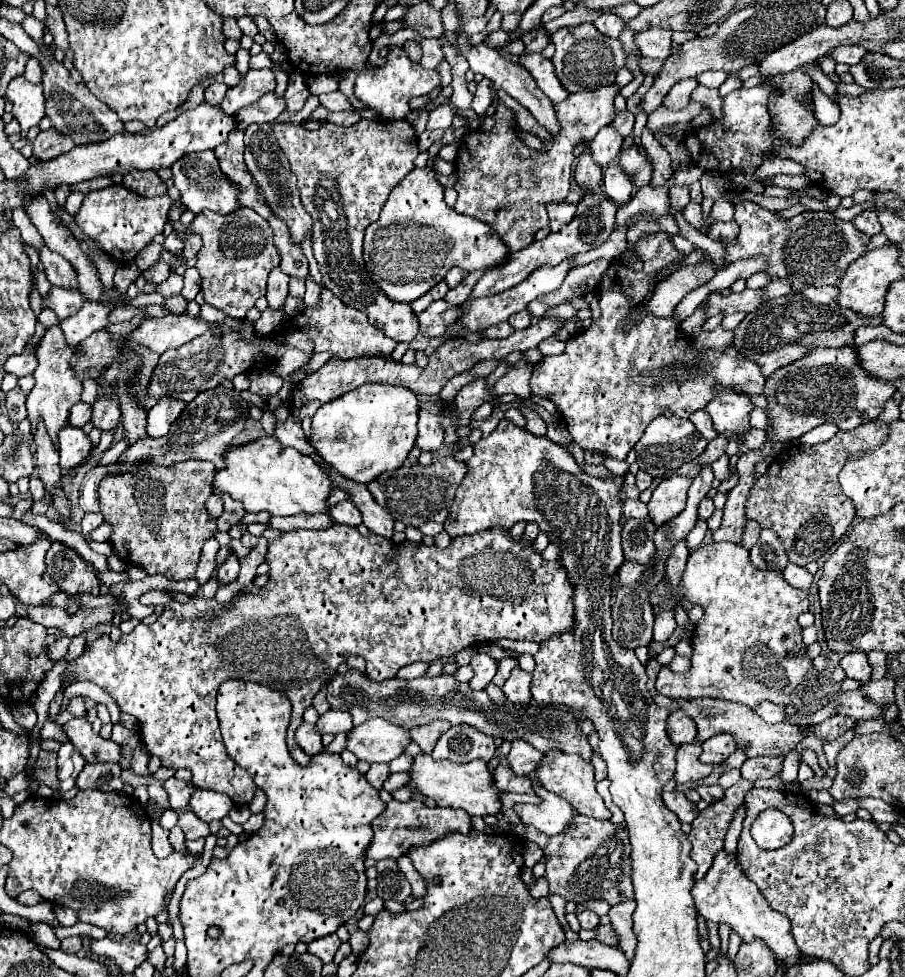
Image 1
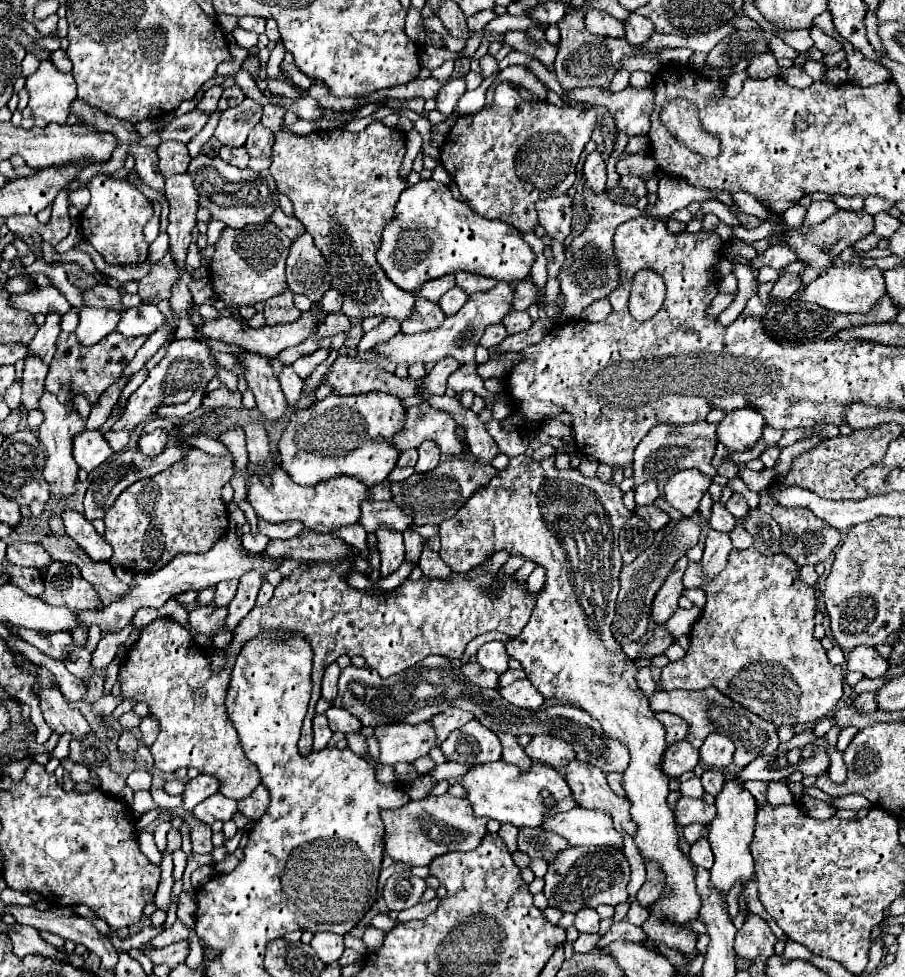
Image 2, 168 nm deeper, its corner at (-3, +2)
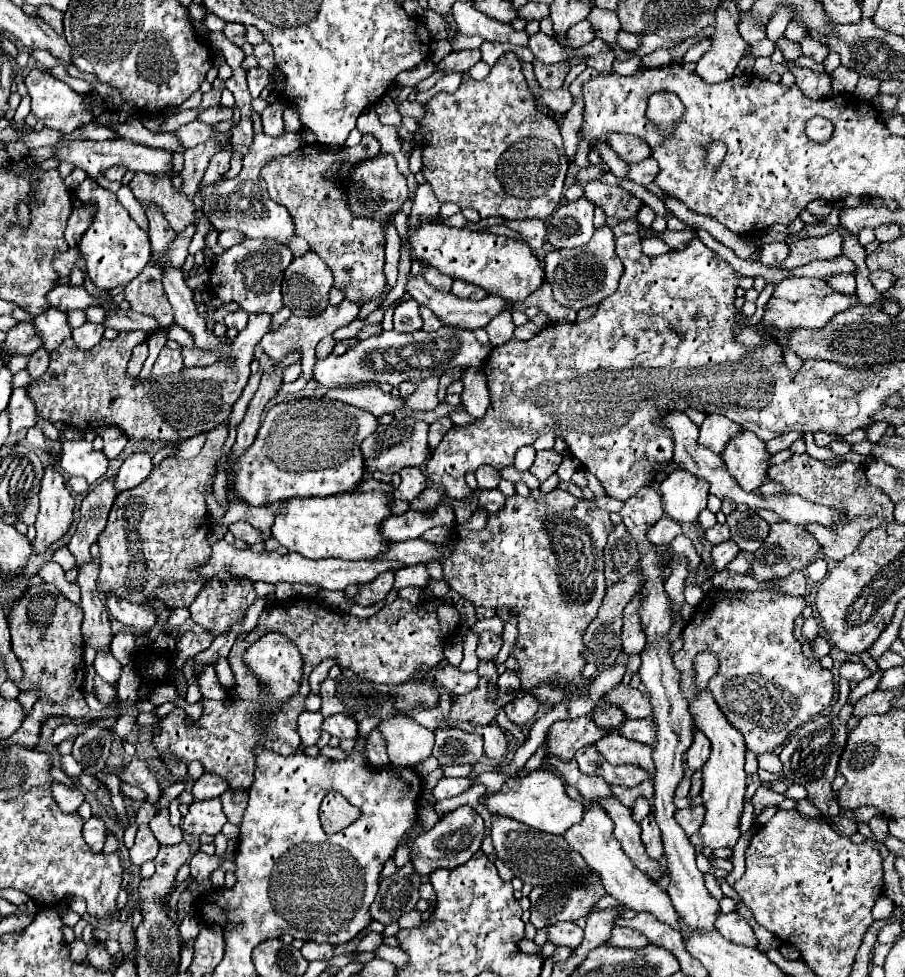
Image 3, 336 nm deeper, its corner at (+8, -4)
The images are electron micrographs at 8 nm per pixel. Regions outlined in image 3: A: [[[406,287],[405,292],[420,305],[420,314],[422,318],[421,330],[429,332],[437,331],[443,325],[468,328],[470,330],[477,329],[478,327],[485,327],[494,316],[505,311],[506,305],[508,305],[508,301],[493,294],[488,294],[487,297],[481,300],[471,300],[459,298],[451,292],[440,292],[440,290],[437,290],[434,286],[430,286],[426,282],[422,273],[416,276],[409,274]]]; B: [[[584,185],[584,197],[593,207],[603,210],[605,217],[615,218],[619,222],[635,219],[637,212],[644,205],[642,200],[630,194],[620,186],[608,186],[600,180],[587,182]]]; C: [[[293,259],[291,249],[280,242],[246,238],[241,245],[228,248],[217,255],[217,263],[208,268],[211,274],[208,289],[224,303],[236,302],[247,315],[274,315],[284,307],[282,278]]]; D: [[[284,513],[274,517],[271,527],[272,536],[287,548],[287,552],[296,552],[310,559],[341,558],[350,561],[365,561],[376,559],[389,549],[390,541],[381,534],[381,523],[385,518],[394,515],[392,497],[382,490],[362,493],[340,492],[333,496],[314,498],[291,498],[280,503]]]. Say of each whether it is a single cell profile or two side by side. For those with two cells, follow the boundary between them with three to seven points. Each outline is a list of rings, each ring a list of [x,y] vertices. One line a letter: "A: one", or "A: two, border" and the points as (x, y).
A: two, border (420, 305), (426, 305), (444, 324)
B: one
C: one
D: one

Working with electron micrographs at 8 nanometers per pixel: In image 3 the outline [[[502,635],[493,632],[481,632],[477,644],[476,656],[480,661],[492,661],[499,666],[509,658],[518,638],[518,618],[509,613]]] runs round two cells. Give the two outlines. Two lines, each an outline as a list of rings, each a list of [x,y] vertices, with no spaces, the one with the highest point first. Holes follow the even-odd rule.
[[[509,613],[507,622],[504,624],[505,628],[502,633],[503,646],[501,646],[501,650],[499,650],[497,656],[493,657],[492,660],[496,666],[504,664],[503,662],[509,658],[518,638],[518,618],[513,617],[513,614]]]
[[[481,632],[477,644],[476,656],[480,661],[492,661],[503,646],[502,635],[493,632]]]

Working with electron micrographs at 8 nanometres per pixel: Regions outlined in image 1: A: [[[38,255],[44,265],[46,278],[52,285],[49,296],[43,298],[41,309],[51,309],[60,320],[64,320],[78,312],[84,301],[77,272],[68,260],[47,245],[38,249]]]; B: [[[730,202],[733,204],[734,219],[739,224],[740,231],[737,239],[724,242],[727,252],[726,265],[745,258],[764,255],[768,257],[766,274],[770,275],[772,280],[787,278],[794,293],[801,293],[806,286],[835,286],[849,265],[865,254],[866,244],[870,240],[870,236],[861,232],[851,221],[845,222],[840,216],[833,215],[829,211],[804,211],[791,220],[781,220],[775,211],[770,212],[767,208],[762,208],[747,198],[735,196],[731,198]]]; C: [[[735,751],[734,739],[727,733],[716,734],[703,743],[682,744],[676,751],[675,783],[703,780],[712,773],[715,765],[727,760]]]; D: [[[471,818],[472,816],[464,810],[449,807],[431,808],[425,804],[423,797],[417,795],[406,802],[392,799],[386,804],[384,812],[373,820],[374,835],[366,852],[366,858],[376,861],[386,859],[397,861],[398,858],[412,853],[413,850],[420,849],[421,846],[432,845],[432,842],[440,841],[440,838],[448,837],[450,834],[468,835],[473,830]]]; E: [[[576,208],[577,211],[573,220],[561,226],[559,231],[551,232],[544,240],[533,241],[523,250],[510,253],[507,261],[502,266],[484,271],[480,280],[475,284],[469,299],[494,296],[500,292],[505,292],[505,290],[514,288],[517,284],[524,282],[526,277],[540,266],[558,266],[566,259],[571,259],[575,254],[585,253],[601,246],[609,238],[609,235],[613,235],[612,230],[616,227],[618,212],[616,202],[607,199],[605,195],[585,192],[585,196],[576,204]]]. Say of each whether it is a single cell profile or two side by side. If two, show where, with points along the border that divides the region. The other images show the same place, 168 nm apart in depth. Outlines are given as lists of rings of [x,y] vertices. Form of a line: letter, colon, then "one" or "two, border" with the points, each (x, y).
A: two, border (52, 286), (56, 285), (79, 291)
B: one
C: two, border (701, 743), (698, 759), (703, 763), (714, 765)
D: one
E: one

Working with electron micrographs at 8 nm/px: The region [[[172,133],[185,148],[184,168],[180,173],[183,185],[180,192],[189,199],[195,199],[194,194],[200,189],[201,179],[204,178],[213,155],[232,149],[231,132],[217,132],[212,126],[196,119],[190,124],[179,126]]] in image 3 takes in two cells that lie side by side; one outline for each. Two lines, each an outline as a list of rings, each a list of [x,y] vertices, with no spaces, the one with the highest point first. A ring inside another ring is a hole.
[[[196,119],[190,124],[179,126],[172,133],[175,134],[177,140],[179,140],[179,144],[185,149],[194,148],[211,137],[222,143],[225,143],[227,140],[231,141],[231,132],[225,134],[219,131],[217,132],[212,126],[208,126],[208,124],[201,122],[199,119]]]
[[[213,137],[194,148],[186,148],[183,153],[185,158],[184,168],[180,173],[180,178],[183,181],[180,192],[189,199],[195,199],[194,194],[200,189],[200,182],[204,178],[209,161],[213,158],[213,155],[227,149],[232,149],[232,141],[227,140],[222,143],[214,140]]]

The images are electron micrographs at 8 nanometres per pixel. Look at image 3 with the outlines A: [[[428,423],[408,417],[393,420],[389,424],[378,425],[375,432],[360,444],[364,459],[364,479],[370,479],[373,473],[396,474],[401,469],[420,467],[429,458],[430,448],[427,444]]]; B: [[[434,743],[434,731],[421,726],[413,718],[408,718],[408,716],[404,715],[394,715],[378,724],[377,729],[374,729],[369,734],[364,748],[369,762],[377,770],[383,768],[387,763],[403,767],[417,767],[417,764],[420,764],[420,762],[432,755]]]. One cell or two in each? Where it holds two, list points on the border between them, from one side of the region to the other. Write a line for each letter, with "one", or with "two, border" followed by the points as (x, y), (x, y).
A: one
B: two, border (377, 729), (384, 737), (386, 753), (390, 762)

